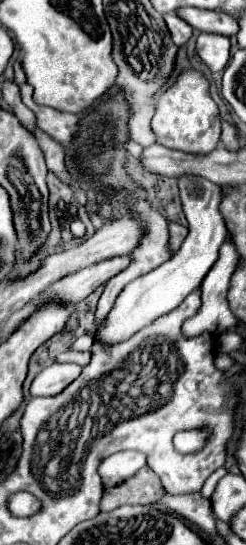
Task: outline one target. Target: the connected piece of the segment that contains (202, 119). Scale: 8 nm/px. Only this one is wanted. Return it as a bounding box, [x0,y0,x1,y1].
[151,70,221,154]

